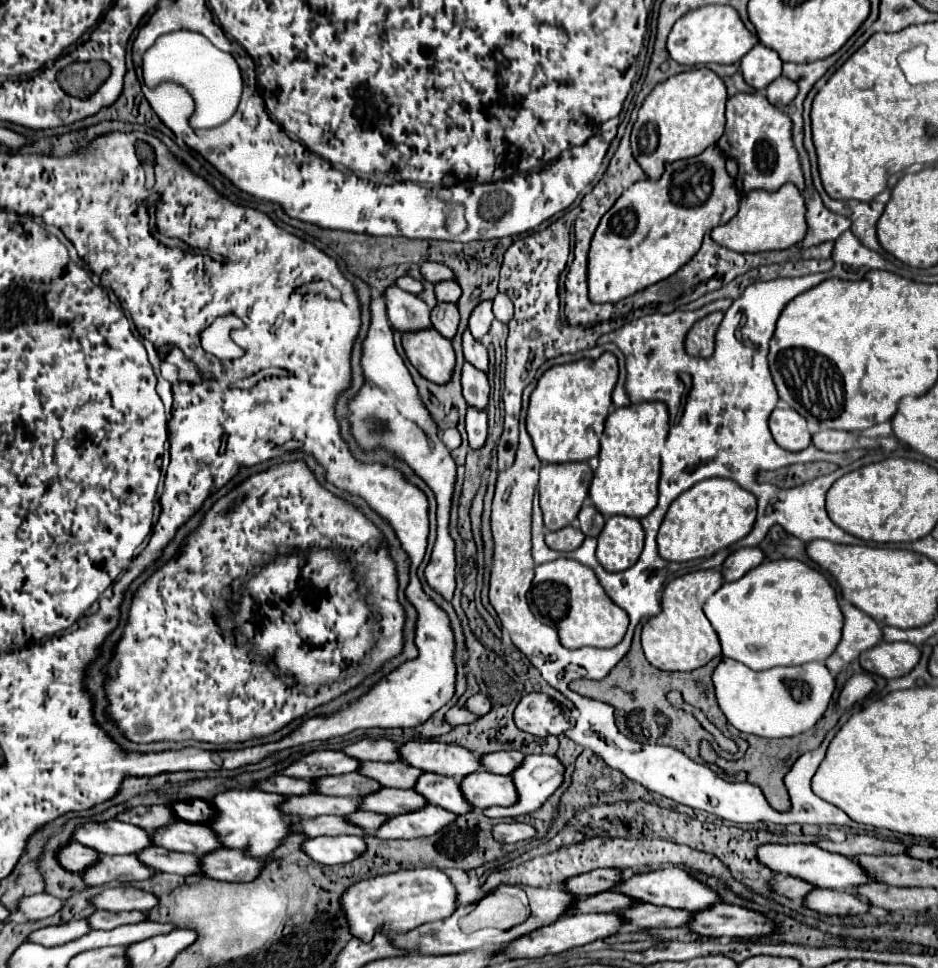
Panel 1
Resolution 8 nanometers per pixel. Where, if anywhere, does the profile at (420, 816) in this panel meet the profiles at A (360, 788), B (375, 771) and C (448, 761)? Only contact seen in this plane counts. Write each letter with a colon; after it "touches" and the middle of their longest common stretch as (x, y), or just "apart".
A: apart
B: apart
C: apart

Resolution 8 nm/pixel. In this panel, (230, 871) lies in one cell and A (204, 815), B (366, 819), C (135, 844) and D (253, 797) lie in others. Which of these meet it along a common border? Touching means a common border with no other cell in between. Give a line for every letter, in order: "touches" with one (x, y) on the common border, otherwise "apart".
A: apart
B: apart
C: apart
D: touches (243, 852)

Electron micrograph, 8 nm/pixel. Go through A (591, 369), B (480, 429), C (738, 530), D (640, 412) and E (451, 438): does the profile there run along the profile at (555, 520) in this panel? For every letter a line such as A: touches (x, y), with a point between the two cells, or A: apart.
A: touches (564, 462)
B: apart
C: apart
D: touches (589, 486)
E: apart

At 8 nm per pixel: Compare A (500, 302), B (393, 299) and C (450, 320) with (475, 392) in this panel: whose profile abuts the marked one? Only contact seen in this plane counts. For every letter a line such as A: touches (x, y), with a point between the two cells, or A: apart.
A: apart
B: apart
C: apart

